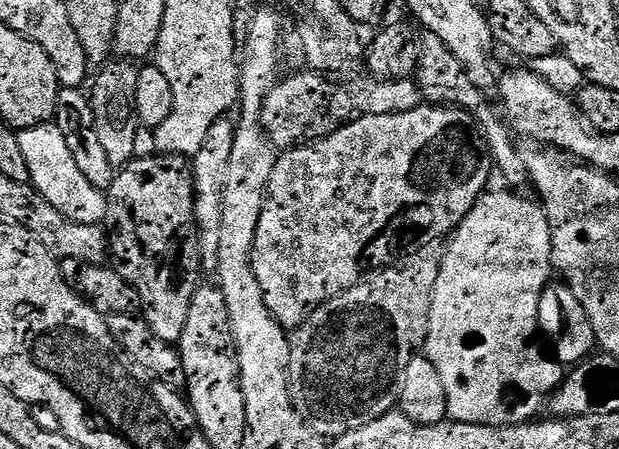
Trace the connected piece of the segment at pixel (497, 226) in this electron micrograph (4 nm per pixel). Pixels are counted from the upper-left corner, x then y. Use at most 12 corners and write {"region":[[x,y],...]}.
{"region":[[488,191],[444,250],[426,356],[448,417],[531,422],[554,277],[535,200]]}

